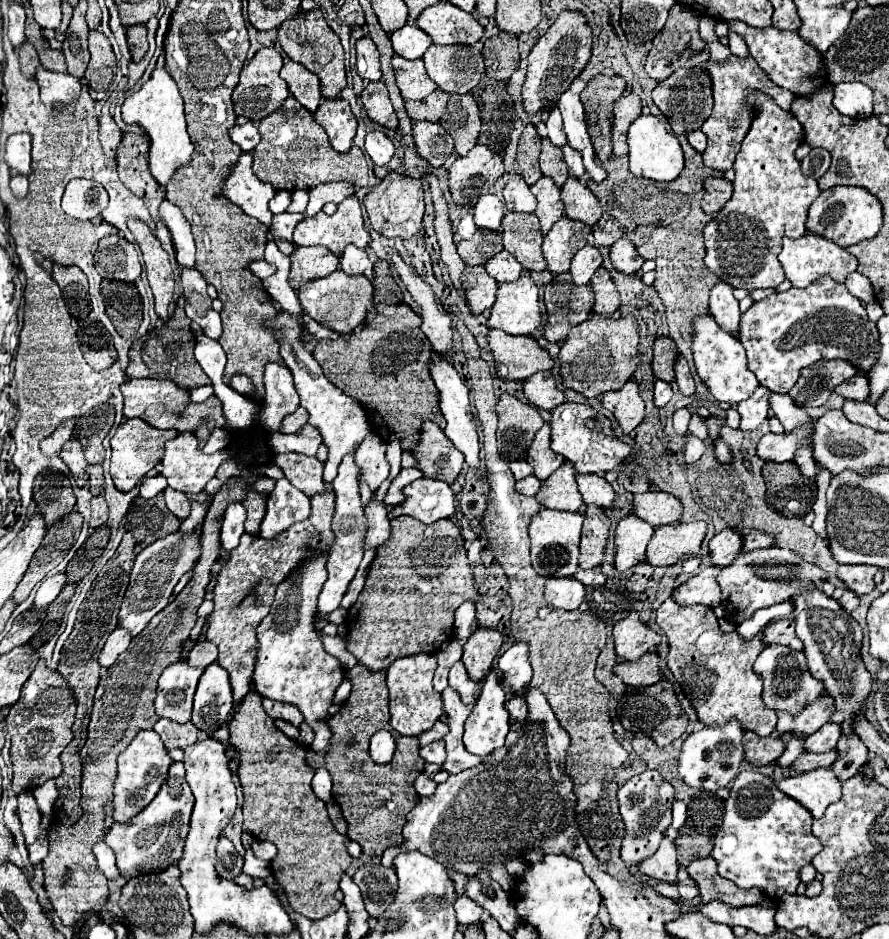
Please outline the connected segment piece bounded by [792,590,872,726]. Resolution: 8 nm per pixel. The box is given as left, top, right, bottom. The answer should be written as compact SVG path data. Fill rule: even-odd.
M812 590L808 596L796 596L794 616L796 616L796 634L804 640L804 654L808 660L808 668L812 676L824 682L826 692L836 700L836 716L832 722L848 726L852 716L862 712L864 698L870 692L872 676L864 668L860 658L860 642L862 630L858 622L832 598L828 598L822 590Z

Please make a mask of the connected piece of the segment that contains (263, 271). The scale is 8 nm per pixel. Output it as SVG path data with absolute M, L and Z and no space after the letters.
M264 260L262 262L254 262L250 268L252 268L252 274L258 276L258 278L268 278L268 276L272 276L276 272L276 268L272 264L264 262Z

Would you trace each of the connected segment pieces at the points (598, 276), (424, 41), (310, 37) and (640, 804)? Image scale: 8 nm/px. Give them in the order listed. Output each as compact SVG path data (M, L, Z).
M600 266L598 272L592 276L590 286L594 288L594 294L596 294L596 302L594 302L592 312L604 314L604 316L614 314L620 306L620 294L616 290L616 284L614 284L610 272L604 266Z
M408 22L402 28L394 30L390 40L392 40L394 52L408 60L422 58L424 52L432 46L432 38L426 32L422 32L414 22Z
M318 8L308 10L308 12L298 12L290 20L286 20L278 28L278 44L292 60L304 64L310 72L314 72L320 78L320 88L322 88L324 98L336 98L346 88L344 48L340 44L340 38L326 24L326 20Z
M646 770L646 772L630 778L618 790L620 814L626 824L626 836L622 840L622 860L626 864L638 864L640 860L644 860L656 852L656 848L672 820L672 800L674 800L674 788L670 782L666 782L660 776L658 770Z

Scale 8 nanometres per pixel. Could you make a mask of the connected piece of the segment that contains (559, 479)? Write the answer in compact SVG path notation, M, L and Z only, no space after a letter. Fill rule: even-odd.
M564 462L548 480L542 482L542 488L536 494L536 500L552 510L582 510L584 502L576 484L576 470L570 462Z

